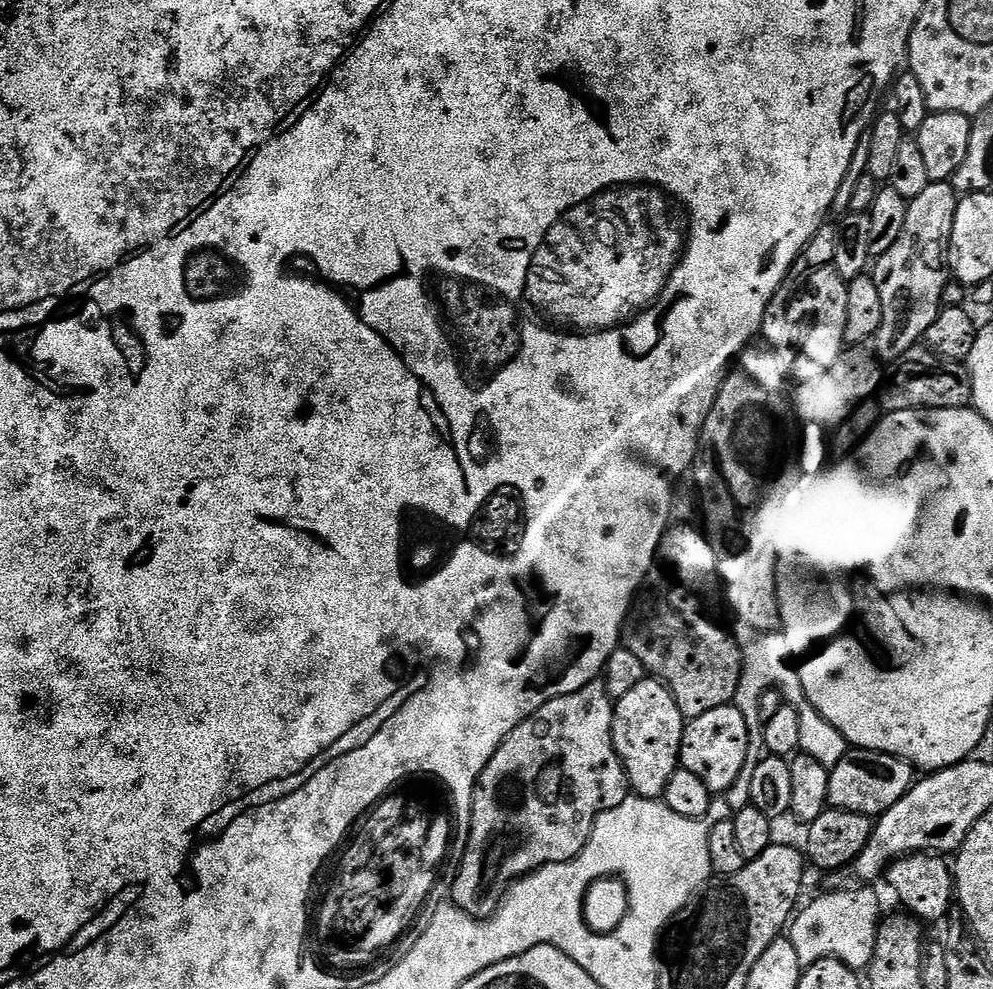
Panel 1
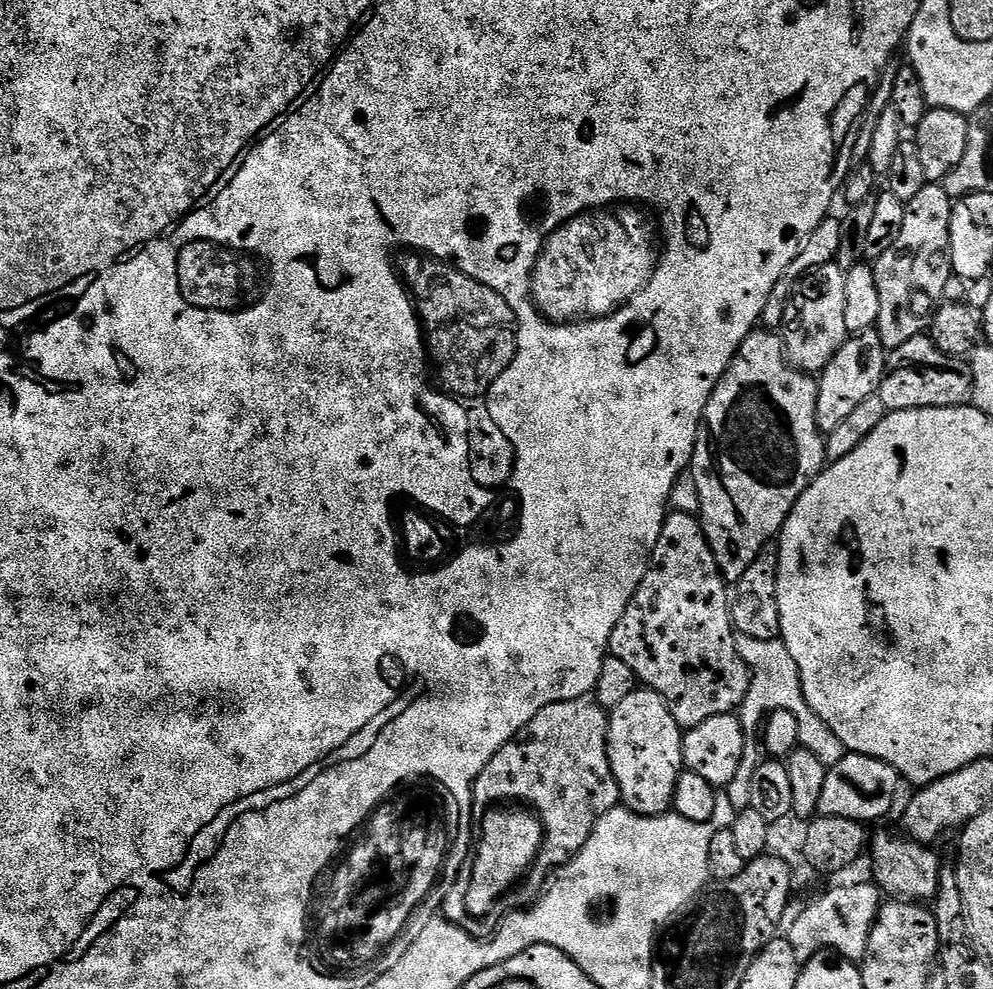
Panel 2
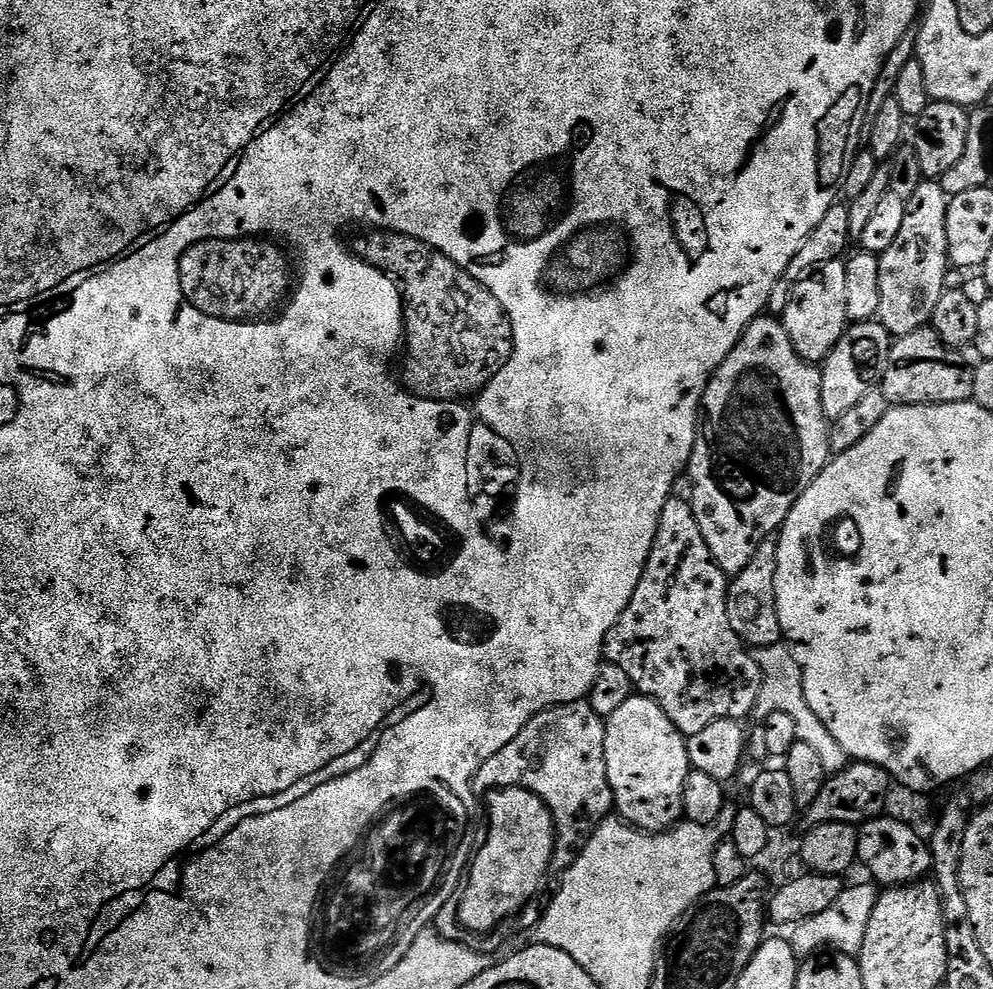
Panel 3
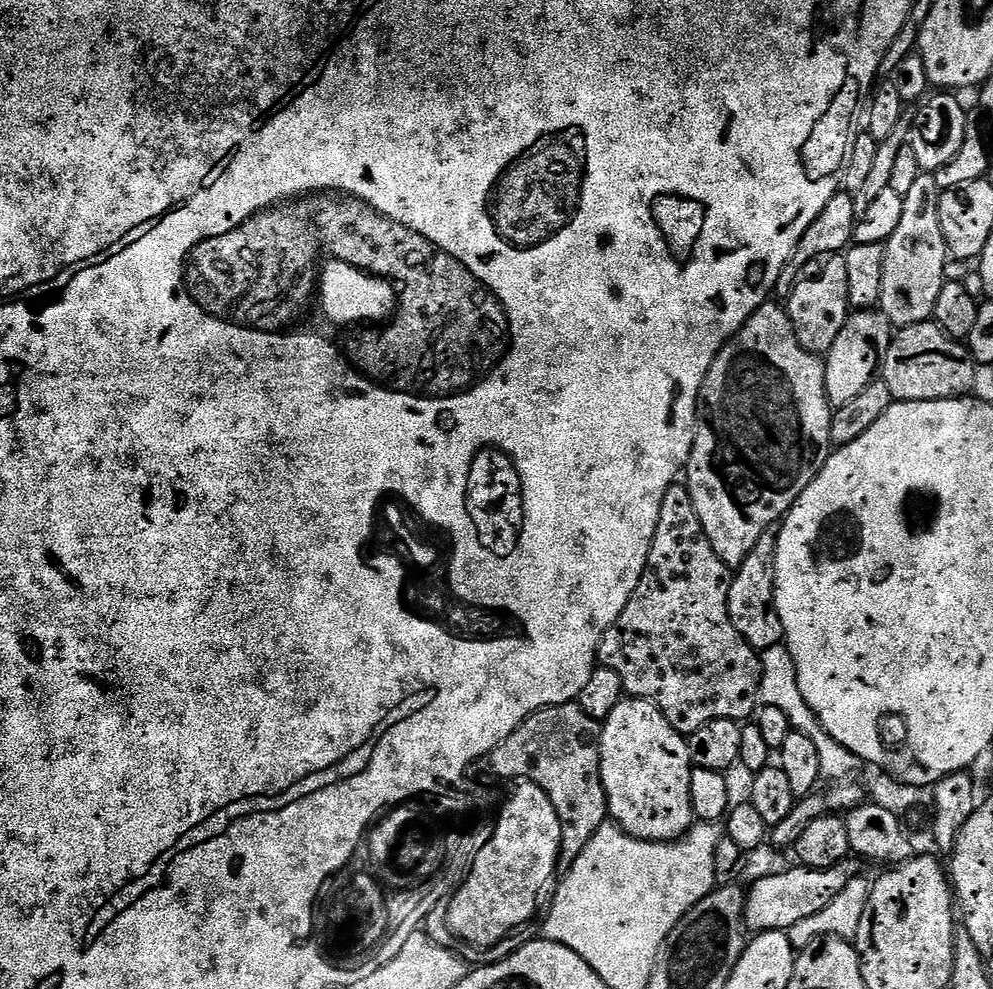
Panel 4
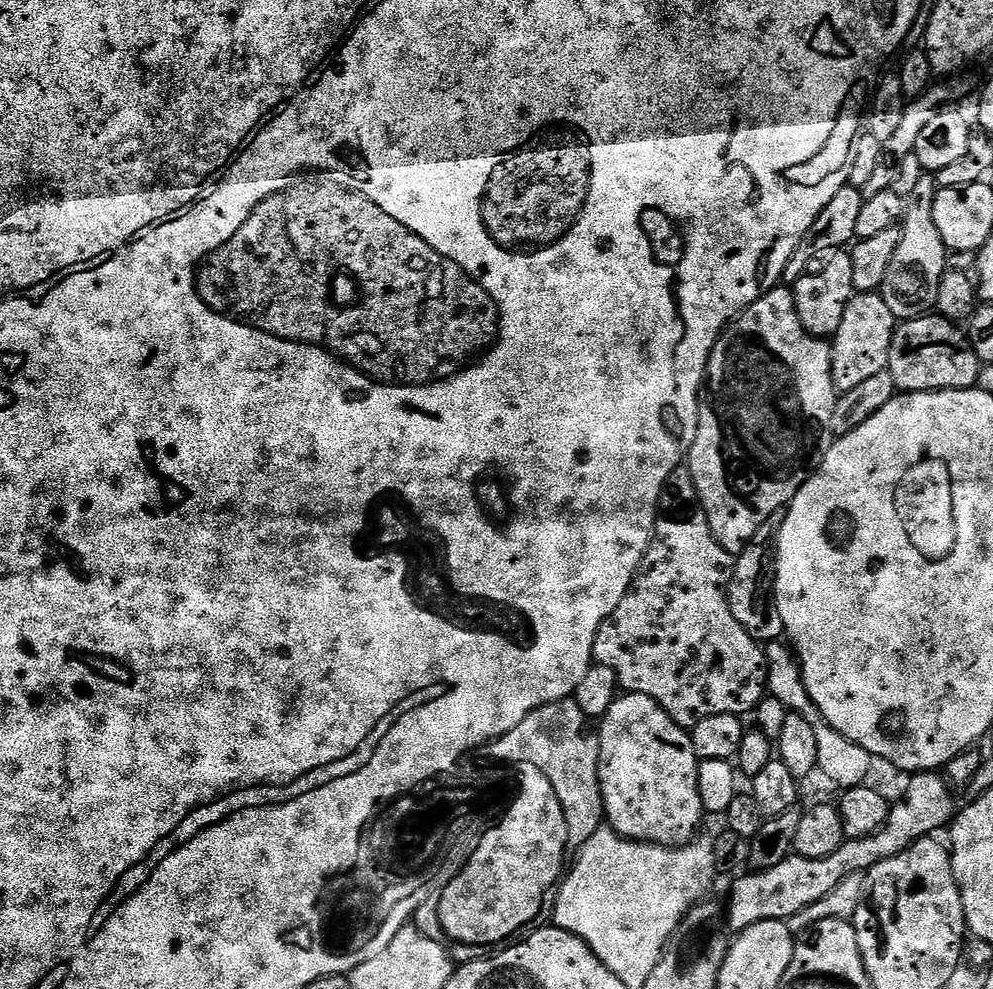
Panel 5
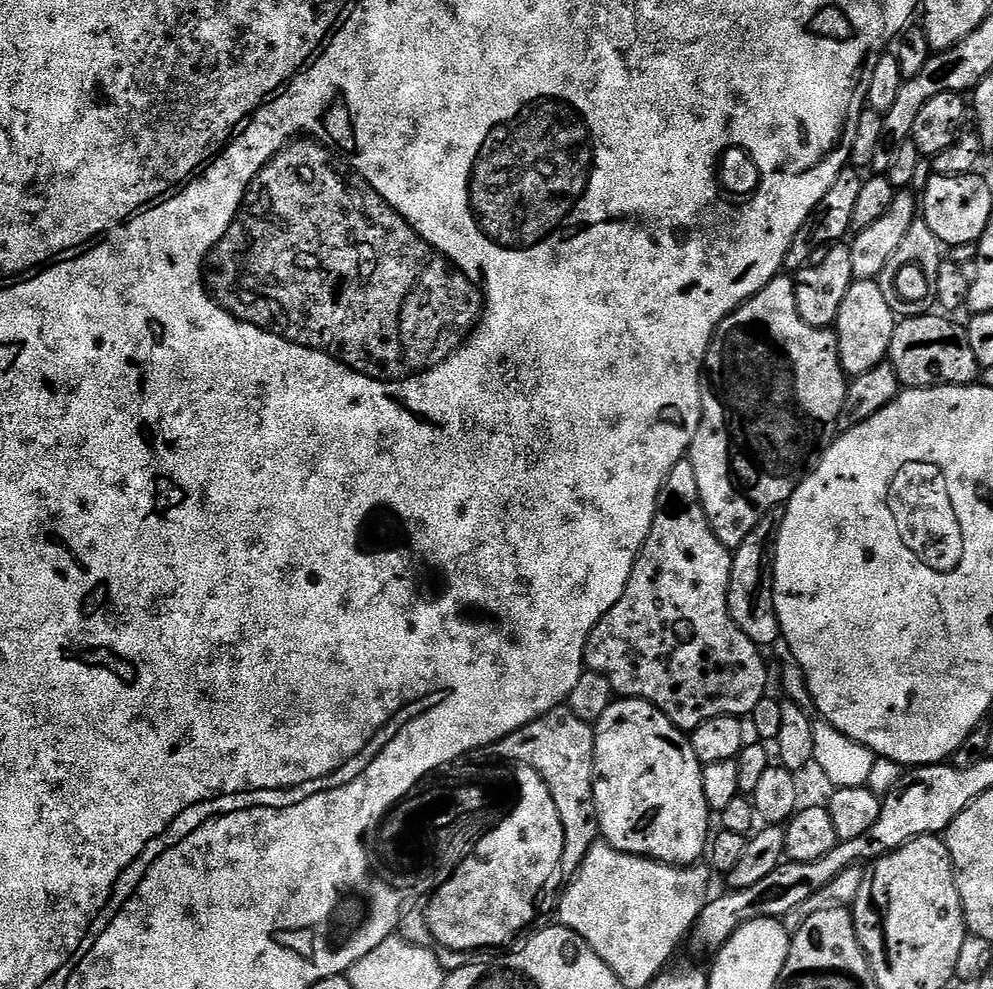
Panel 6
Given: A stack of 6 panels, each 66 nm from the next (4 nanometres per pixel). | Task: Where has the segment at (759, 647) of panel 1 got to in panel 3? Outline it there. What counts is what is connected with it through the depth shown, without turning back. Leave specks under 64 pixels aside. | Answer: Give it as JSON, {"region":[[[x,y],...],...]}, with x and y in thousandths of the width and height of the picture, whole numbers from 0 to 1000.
{"region":[[[787,649],[779,653],[760,656],[759,662],[761,672],[765,674],[767,680],[761,720],[766,725],[780,720],[796,722],[796,726],[800,726],[800,734],[804,734],[804,748],[812,750],[812,754],[818,755],[824,761],[824,767],[827,768],[831,782],[846,781],[849,777],[854,776],[856,766],[852,762],[852,758],[848,758],[848,754],[844,754],[840,742],[836,742],[836,738],[832,738],[832,734],[828,734],[824,722],[820,722],[820,718],[816,718],[816,714],[812,710],[806,674],[793,650]]]}

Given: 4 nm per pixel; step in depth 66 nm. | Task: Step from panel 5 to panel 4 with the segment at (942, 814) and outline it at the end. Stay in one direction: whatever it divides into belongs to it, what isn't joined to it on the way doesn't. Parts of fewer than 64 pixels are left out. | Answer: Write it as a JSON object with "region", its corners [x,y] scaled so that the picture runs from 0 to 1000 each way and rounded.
{"region":[[[855,868],[835,878],[801,876],[759,891],[757,899],[754,897],[751,902],[749,935],[757,944],[788,942],[808,932],[808,928],[820,928],[820,924],[832,920],[832,916],[836,916],[836,912],[840,912],[856,892],[863,890],[867,885],[865,873],[865,869]]]}

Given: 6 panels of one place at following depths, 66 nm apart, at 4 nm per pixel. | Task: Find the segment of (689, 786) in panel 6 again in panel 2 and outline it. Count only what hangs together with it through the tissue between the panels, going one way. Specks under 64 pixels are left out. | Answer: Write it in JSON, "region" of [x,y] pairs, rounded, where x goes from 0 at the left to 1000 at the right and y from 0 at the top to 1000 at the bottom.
{"region":[[[641,698],[634,702],[634,706],[630,706],[623,712],[621,716],[615,717],[612,725],[612,765],[614,766],[614,775],[618,779],[618,787],[622,791],[622,799],[624,800],[624,808],[627,816],[632,817],[635,821],[640,821],[644,825],[668,825],[677,817],[677,808],[679,807],[679,799],[681,792],[685,786],[685,782],[690,780],[689,775],[689,740],[673,717],[673,712],[666,706],[662,700],[654,700],[652,698]]]}

